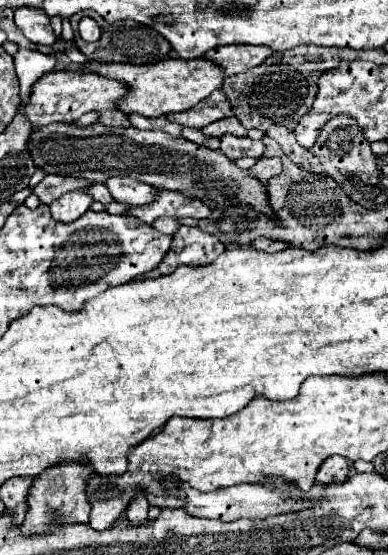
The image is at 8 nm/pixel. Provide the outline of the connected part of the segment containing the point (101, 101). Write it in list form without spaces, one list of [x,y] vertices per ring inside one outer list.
[[[49,72],[41,76],[29,94],[29,102],[23,106],[25,116],[33,124],[33,128],[41,128],[51,122],[75,122],[79,120],[85,112],[99,112],[101,114],[101,124],[105,126],[123,126],[129,128],[127,116],[115,108],[117,98],[125,96],[127,88],[117,82],[103,78],[99,74],[81,74],[81,72]]]

